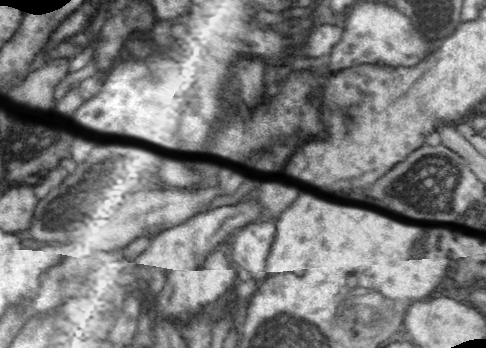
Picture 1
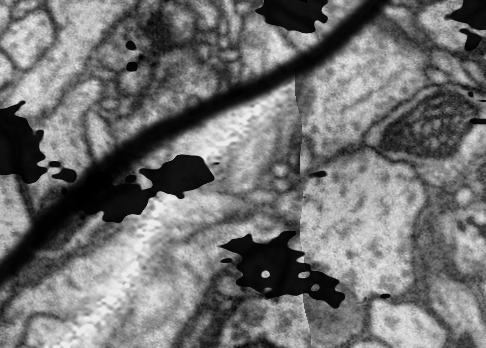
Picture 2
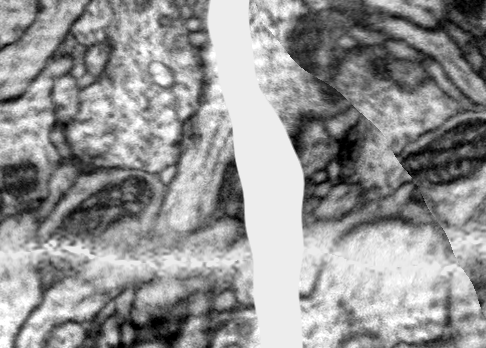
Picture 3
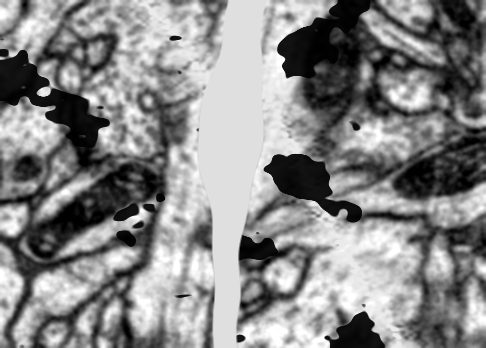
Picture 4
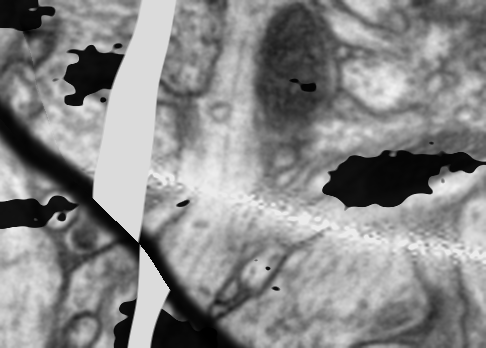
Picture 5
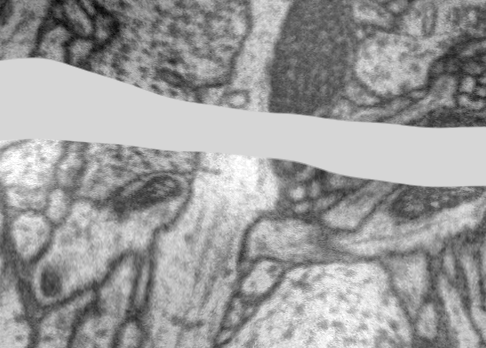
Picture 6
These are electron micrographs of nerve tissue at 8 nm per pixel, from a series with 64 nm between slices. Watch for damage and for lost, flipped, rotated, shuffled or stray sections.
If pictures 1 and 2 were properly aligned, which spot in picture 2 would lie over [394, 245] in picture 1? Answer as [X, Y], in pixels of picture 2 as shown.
[397, 225]

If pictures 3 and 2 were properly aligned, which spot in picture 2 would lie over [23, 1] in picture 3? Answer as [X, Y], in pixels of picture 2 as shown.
[36, 26]

